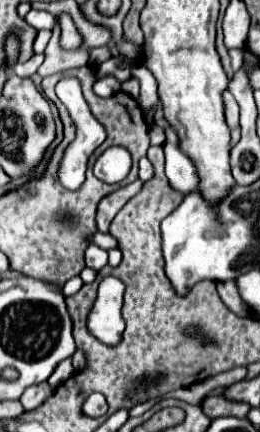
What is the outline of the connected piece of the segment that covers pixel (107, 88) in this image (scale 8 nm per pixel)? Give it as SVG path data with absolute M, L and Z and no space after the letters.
M107 74L107 76L103 76L103 78L99 78L99 80L95 82L93 90L95 90L95 94L97 94L99 98L111 98L111 96L115 96L115 94L121 90L121 82L119 82L115 76Z

